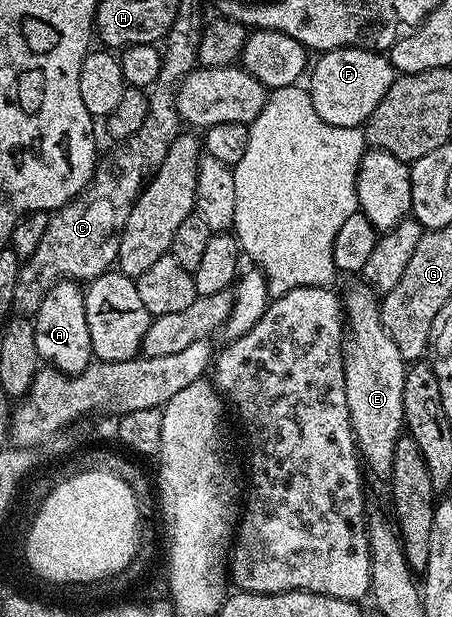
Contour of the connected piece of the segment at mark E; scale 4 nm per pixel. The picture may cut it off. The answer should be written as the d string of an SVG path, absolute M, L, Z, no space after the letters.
M357 284L344 294L344 396L350 413L350 427L354 430L354 445L365 469L382 480L389 479L392 472L392 452L396 452L396 440L404 433L404 380L408 362L402 358L400 349L386 333L381 322L380 298L365 284Z

